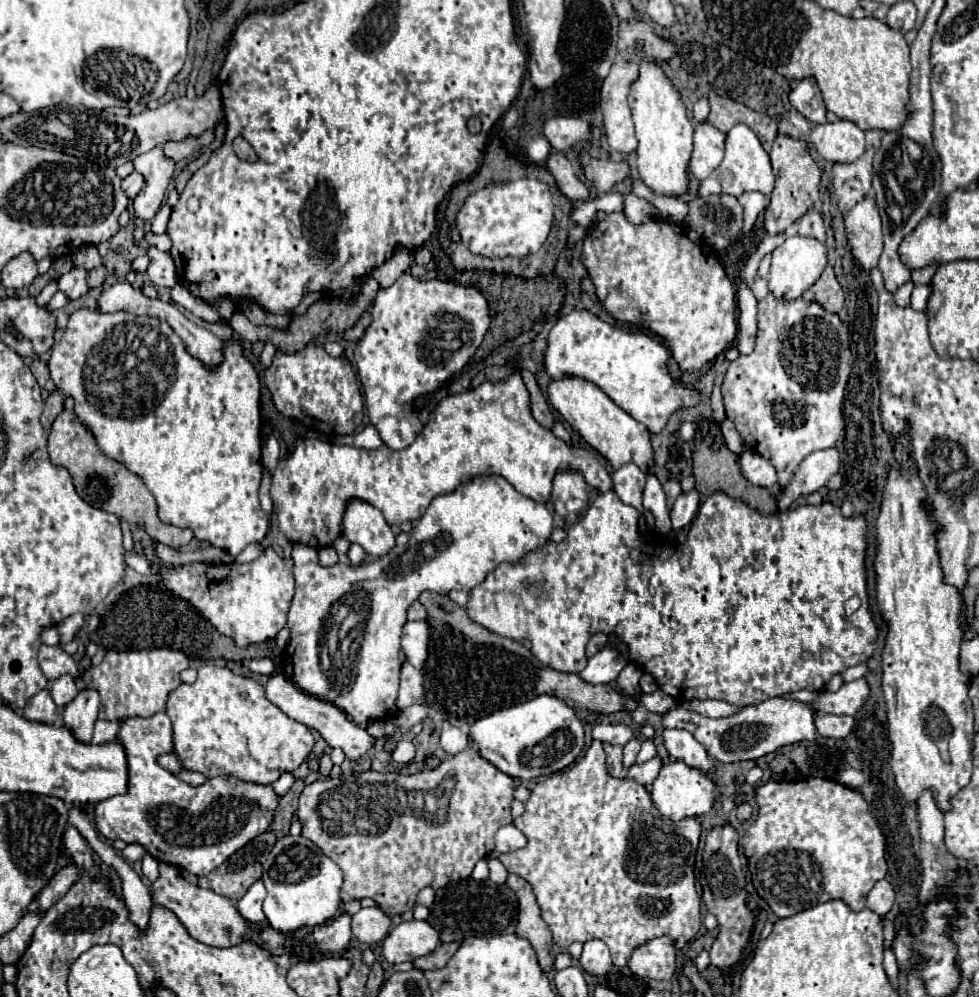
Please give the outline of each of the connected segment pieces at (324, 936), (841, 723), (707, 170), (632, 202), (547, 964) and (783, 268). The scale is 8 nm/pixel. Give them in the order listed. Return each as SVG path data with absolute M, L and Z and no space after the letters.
M342 913L340 917L332 919L330 925L320 925L314 933L306 937L312 947L326 951L326 955L340 953L352 941L352 915Z
M816 715L814 725L816 725L818 735L822 735L822 737L844 739L852 729L854 719L852 717L838 717L838 715Z
M696 123L690 173L700 181L706 179L722 163L724 147L726 147L726 133L718 131L710 123Z
M630 191L628 195L624 195L624 209L622 209L622 213L624 213L626 219L628 219L630 223L634 223L634 225L650 223L652 219L658 217L658 209L656 209L650 201L638 197L638 195L632 193L632 191Z
M508 875L506 885L518 895L518 903L520 903L516 935L532 943L532 949L538 955L538 963L542 971L544 973L552 971L554 959L556 959L556 953L552 951L552 935L550 935L548 925L540 917L540 907L536 903L532 887L518 875Z
M794 235L788 237L778 249L774 249L772 253L772 267L770 267L770 291L780 297L780 299L796 299L800 297L808 287L812 287L812 283L816 283L816 279L820 279L824 267L828 265L828 257L826 257L826 245L820 243L818 239L812 237L802 237L802 235Z

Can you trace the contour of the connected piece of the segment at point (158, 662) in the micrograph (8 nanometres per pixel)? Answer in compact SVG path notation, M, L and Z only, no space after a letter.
M172 649L108 650L98 667L84 671L88 687L96 689L102 697L102 719L122 721L128 717L150 717L166 711L168 695L182 683L180 671L188 667L188 657Z

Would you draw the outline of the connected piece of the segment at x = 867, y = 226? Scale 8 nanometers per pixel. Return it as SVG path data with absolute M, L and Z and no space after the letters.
M866 195L860 203L856 203L856 207L846 213L846 233L856 265L866 271L874 269L884 249L880 215L874 197Z

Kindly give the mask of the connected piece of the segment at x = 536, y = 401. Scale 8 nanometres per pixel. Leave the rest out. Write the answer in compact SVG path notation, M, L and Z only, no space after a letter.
M522 369L520 375L522 375L524 385L528 387L528 393L530 393L530 409L532 409L534 419L536 419L540 425L544 425L544 427L550 429L550 427L554 425L554 417L552 417L552 413L550 413L550 409L548 409L548 403L546 403L544 395L542 395L542 391L540 391L534 375L532 375L530 371L526 371L526 369Z

